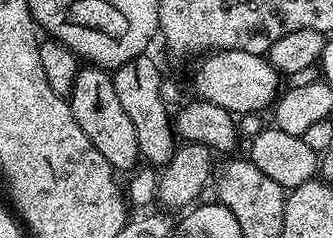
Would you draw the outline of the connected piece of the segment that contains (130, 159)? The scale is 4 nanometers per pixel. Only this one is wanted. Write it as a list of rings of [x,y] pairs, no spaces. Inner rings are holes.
[[[96,66],[78,67],[75,86],[67,99],[71,114],[75,114],[75,122],[79,122],[83,134],[87,134],[87,138],[91,138],[91,146],[95,146],[95,150],[99,150],[99,154],[103,154],[103,158],[107,158],[109,165],[118,173],[132,173],[141,160],[139,137],[135,134],[135,125],[131,123],[131,118],[127,118],[127,113],[119,102],[119,94],[115,94],[115,82],[112,75],[106,69]]]

